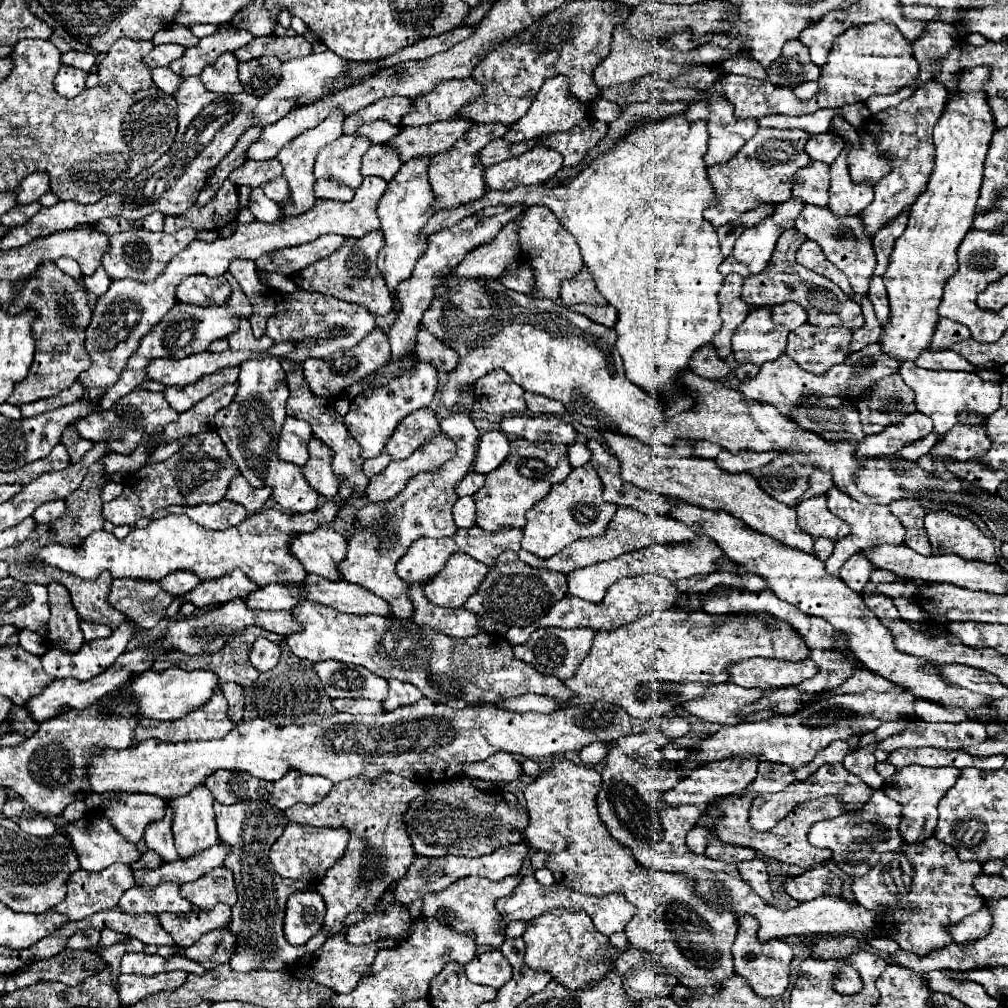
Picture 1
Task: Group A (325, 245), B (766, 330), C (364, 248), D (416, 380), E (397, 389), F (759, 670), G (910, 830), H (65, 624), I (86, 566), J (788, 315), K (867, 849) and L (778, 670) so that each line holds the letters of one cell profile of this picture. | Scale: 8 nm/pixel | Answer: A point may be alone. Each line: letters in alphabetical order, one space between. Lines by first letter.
A
B
C
D E
F L
G
H
I
J
K

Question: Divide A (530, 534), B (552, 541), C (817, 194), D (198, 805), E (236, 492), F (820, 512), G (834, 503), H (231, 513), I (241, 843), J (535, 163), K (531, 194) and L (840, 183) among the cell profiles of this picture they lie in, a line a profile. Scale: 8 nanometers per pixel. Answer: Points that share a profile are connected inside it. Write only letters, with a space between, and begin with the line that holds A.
A B
C
D
E
F
G
H
I
J
K
L

